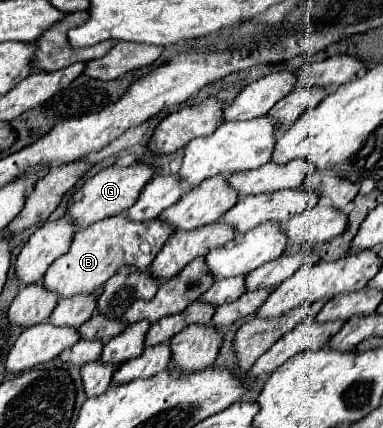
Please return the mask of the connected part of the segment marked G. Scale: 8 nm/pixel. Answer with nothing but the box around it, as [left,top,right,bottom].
[69,163,157,227]

